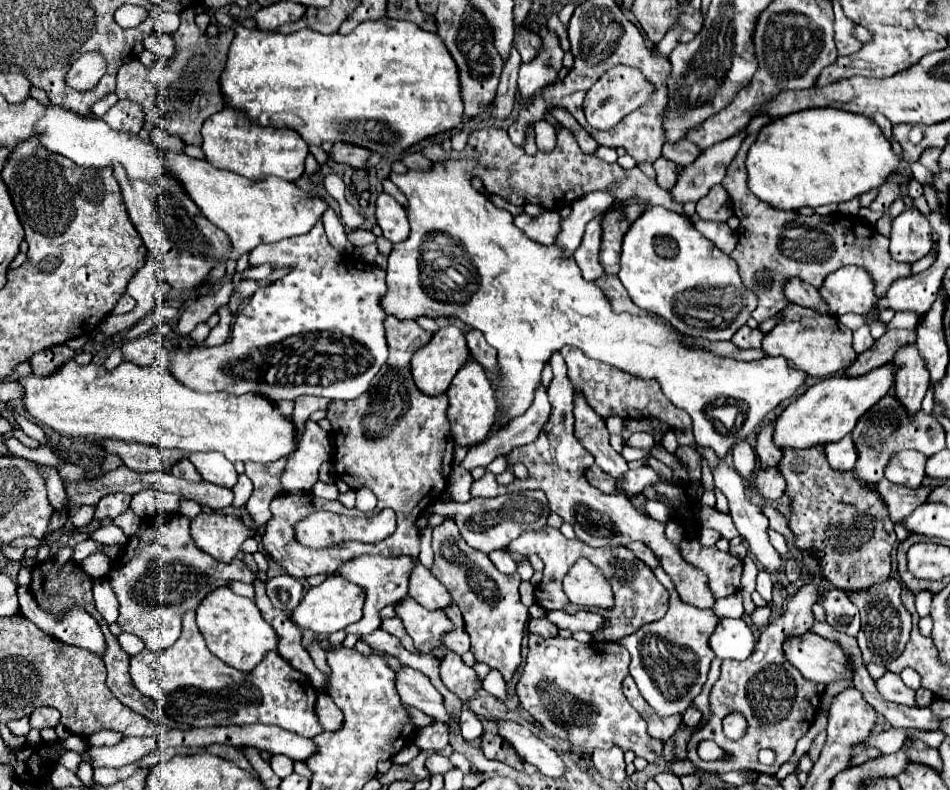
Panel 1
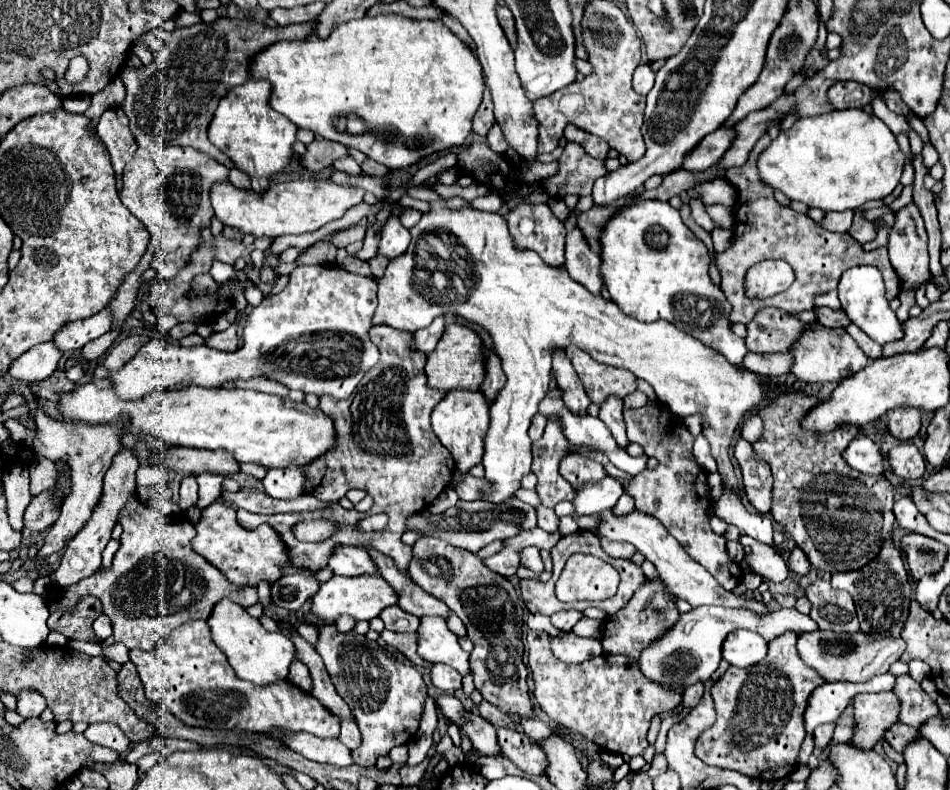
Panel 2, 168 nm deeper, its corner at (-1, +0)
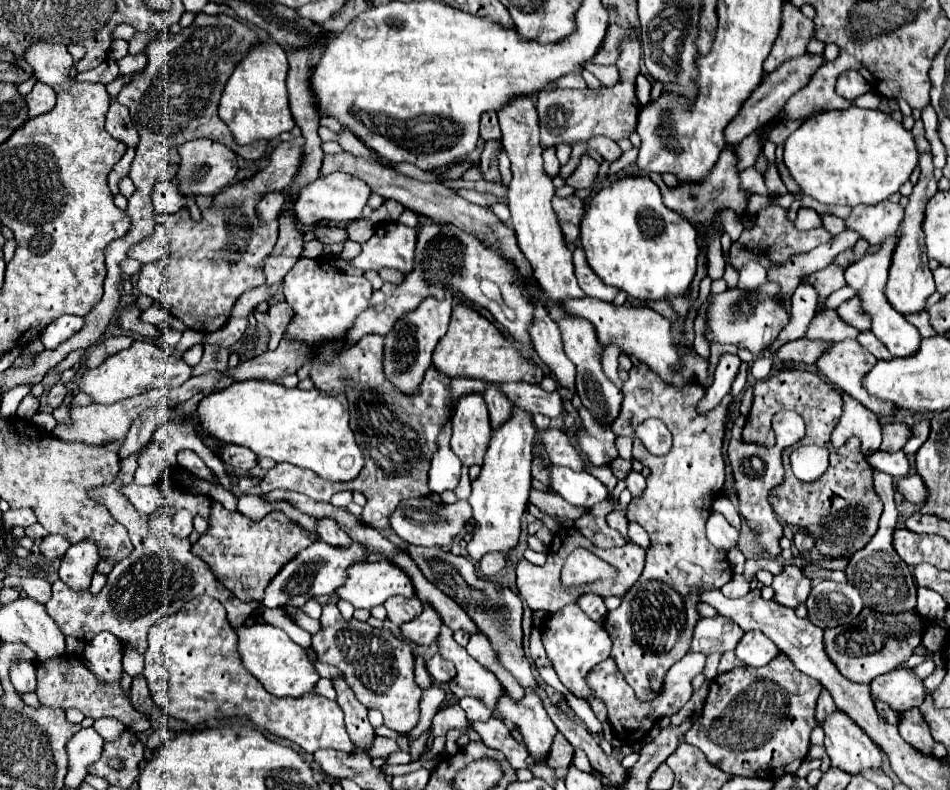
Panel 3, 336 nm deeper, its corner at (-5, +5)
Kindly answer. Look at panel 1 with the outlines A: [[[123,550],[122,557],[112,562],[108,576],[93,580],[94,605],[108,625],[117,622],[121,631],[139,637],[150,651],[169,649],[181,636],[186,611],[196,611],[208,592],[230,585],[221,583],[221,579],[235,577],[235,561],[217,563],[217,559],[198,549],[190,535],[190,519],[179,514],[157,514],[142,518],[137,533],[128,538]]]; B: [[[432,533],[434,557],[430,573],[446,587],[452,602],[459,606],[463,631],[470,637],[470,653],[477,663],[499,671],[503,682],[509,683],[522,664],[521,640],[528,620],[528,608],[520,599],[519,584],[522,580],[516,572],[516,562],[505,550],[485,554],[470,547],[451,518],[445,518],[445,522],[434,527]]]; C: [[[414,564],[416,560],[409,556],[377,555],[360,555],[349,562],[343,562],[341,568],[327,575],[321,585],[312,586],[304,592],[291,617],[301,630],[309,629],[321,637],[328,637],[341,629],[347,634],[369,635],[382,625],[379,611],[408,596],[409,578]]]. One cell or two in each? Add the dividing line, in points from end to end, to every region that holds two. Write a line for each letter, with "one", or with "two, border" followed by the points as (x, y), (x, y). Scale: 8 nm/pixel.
A: two, border (105, 579), (108, 581), (118, 603), (117, 621)
B: two, border (488, 554), (487, 557), (501, 572), (515, 572)
C: two, border (335, 573), (354, 582), (365, 592), (361, 618), (344, 629)

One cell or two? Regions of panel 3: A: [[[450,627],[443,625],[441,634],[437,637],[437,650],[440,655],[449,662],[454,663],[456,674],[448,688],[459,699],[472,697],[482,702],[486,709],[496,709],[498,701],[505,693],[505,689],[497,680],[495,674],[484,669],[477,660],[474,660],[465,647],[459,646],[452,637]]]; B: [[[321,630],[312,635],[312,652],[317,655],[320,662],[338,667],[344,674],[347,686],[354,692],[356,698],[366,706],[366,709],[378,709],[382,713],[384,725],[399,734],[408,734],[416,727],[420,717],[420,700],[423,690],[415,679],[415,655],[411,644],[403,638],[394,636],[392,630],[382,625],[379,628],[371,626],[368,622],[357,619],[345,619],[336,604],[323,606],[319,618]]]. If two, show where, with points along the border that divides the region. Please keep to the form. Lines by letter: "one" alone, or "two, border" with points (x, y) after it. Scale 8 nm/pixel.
A: one
B: one

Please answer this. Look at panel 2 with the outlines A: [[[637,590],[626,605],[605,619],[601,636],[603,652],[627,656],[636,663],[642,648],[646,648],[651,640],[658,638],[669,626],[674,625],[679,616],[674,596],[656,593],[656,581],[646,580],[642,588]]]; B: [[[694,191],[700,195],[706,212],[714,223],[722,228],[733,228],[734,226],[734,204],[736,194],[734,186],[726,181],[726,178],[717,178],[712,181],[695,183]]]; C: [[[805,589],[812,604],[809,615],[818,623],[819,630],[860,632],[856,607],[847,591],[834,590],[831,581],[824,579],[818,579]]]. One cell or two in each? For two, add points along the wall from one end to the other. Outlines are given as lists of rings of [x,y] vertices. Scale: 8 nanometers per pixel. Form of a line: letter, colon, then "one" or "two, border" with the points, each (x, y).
A: one
B: two, border (705, 205), (721, 204), (732, 207)
C: one

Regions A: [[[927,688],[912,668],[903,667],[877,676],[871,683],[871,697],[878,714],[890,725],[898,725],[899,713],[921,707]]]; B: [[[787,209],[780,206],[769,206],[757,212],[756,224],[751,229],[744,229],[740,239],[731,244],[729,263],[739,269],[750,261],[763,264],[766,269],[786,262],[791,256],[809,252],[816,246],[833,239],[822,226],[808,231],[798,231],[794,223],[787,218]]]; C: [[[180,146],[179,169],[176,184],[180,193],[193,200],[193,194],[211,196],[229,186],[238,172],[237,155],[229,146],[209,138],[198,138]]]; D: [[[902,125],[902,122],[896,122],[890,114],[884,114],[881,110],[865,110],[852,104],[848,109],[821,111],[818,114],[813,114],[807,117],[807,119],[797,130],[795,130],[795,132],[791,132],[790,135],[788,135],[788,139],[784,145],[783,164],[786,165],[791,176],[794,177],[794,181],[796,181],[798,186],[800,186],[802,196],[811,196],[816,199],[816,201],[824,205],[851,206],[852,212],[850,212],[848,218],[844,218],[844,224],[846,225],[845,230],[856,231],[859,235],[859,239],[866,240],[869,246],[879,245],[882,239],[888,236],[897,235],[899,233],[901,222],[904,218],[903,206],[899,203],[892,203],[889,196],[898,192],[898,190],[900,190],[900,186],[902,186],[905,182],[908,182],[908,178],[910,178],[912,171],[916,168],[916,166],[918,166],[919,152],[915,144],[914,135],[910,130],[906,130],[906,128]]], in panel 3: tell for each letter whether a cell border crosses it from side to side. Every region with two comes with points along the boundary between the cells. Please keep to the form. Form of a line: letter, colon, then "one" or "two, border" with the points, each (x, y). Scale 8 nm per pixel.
A: two, border (873, 699), (877, 698), (887, 703), (898, 713)
B: one
C: one
D: two, border (888, 199), (877, 204), (859, 204), (852, 207)

